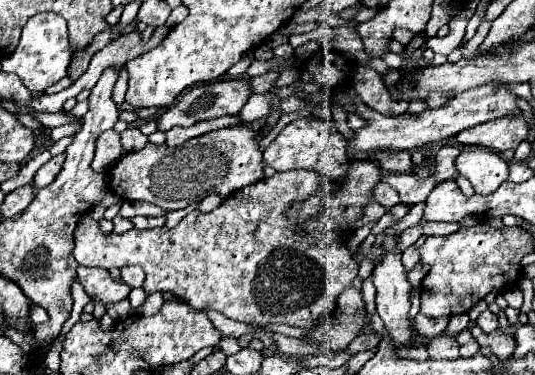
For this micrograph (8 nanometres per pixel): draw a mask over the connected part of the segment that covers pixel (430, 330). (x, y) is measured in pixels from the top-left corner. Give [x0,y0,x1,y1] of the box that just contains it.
[413,314,449,338]

